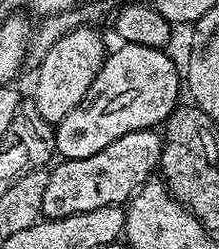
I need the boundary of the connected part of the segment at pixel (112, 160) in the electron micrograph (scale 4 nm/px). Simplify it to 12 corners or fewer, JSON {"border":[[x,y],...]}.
{"border":[[158,129],[52,165],[43,218],[123,206],[159,170]]}

